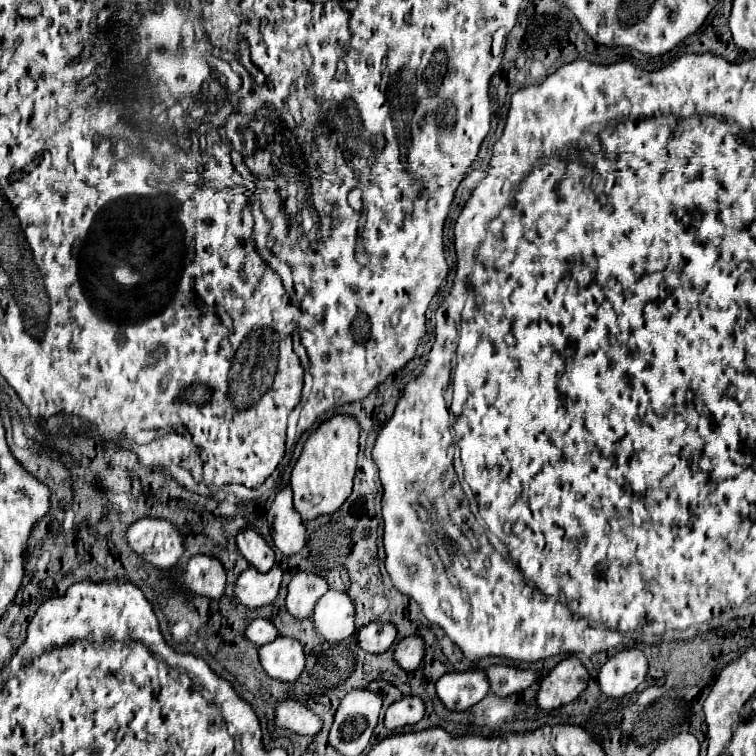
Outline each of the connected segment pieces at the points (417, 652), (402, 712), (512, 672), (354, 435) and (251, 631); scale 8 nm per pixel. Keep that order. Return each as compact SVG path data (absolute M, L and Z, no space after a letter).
M418 635L406 637L394 647L394 663L404 671L418 669L422 657L424 657L424 643Z
M404 697L386 709L384 727L394 733L406 725L418 723L422 715L424 715L424 703L418 697Z
M488 667L486 677L490 683L490 693L496 697L508 697L528 689L536 679L536 671L518 671L514 667Z
M336 415L330 421L324 421L304 443L302 455L298 457L290 489L294 493L294 509L300 515L302 523L314 521L318 517L334 515L342 503L352 493L352 479L356 473L356 453L358 453L358 423L352 417Z
M256 619L248 625L246 629L246 639L254 645L254 647L262 647L266 643L272 643L276 639L276 631L274 631L274 625L266 619Z

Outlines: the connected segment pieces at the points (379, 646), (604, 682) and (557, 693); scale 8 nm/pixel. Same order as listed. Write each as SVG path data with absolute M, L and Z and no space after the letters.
M374 621L374 623L358 629L356 643L364 653L380 655L392 647L394 637L396 637L396 629L392 623L376 623Z
M640 649L620 651L600 669L600 695L606 699L622 699L634 693L646 679L646 657Z
M574 657L560 661L548 675L540 679L540 689L536 695L538 711L552 711L572 703L588 683L588 671Z

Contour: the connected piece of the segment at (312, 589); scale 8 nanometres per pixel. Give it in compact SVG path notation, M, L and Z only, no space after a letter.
M296 573L288 585L286 595L286 611L298 619L304 621L310 611L314 609L314 603L328 591L328 585L322 577L314 573Z

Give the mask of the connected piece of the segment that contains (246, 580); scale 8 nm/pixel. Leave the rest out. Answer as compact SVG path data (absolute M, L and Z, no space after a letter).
M248 567L240 573L236 579L232 593L228 595L232 603L246 607L246 609L260 609L264 605L270 605L280 589L282 581L282 569L272 567L268 573L258 573Z

